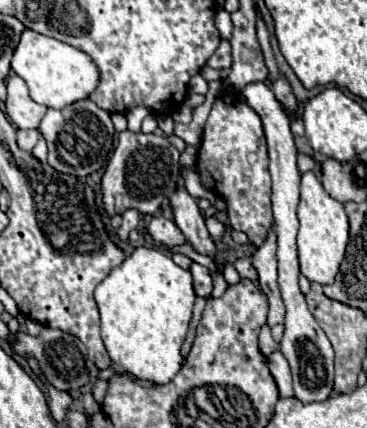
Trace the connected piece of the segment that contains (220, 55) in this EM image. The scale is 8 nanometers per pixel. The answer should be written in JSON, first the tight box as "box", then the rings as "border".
{"box":[206,38,232,70],"border":[[[222,38],[218,50],[210,56],[210,60],[208,60],[206,64],[208,64],[210,68],[216,68],[216,70],[220,70],[220,68],[230,68],[230,66],[232,66],[232,48],[230,48],[230,42]]]}

